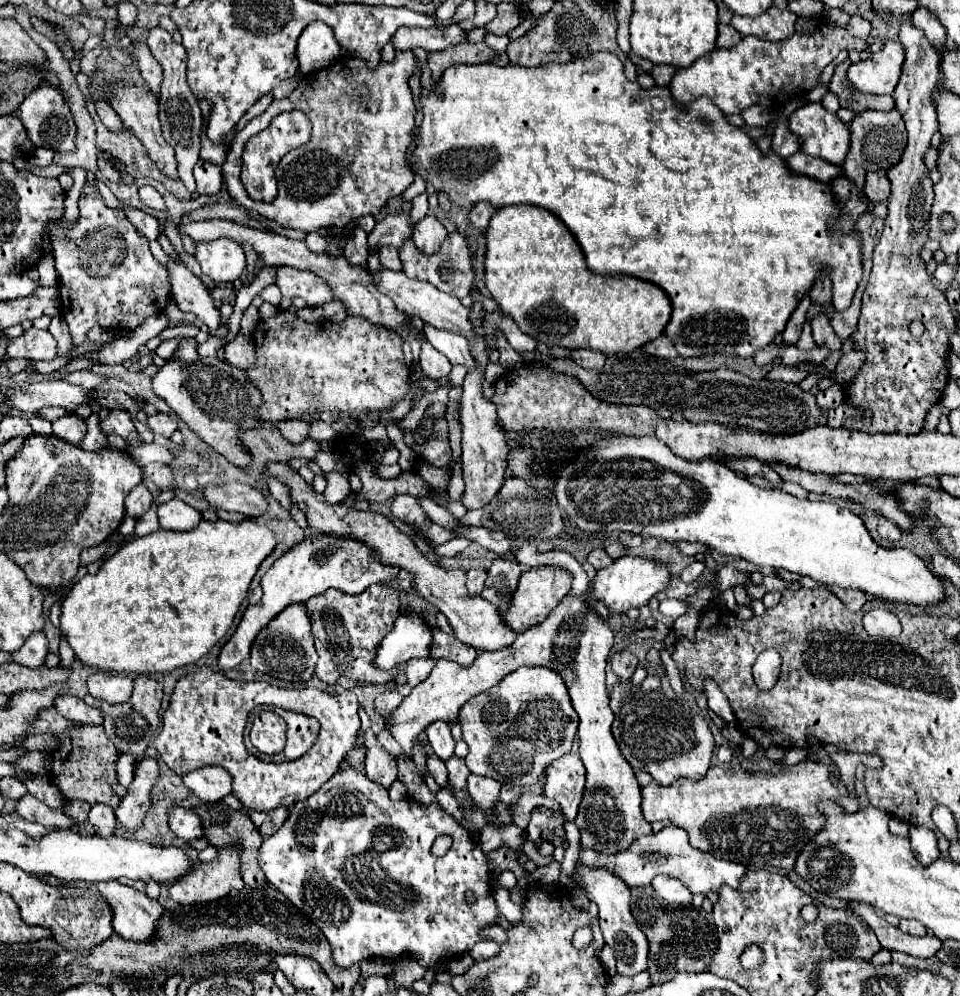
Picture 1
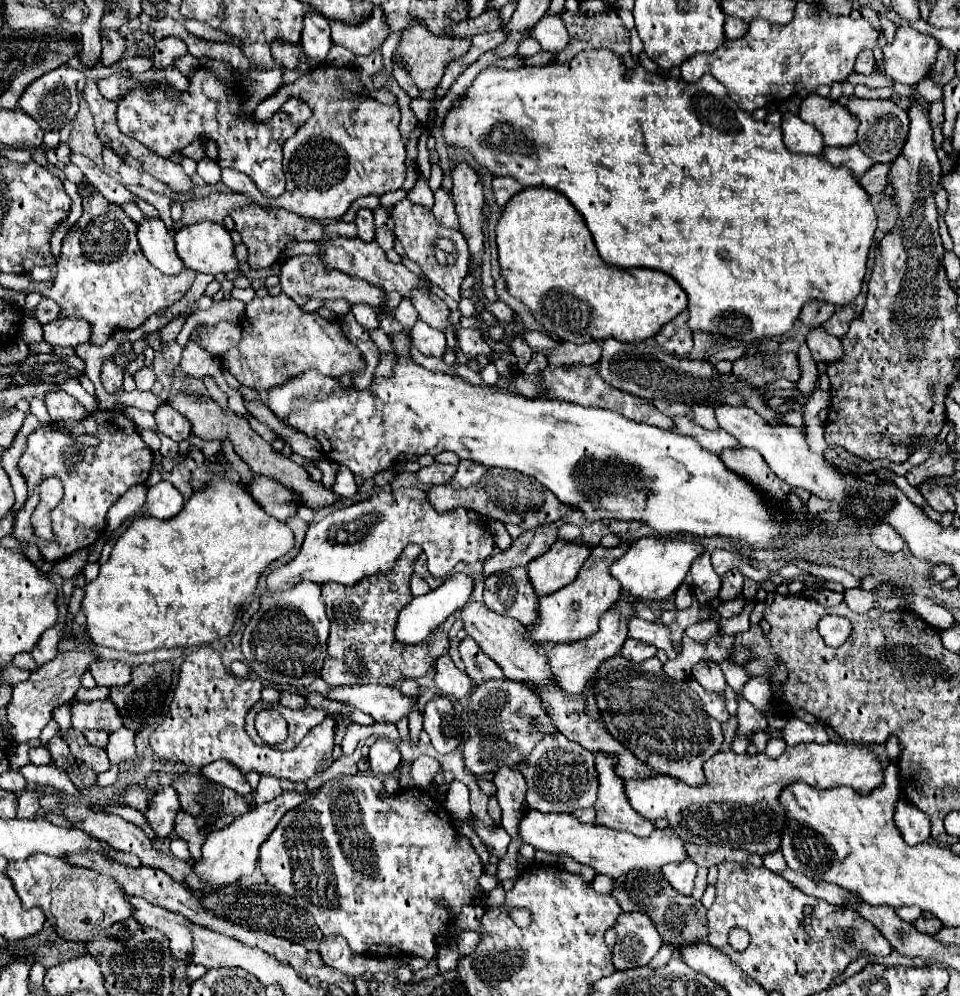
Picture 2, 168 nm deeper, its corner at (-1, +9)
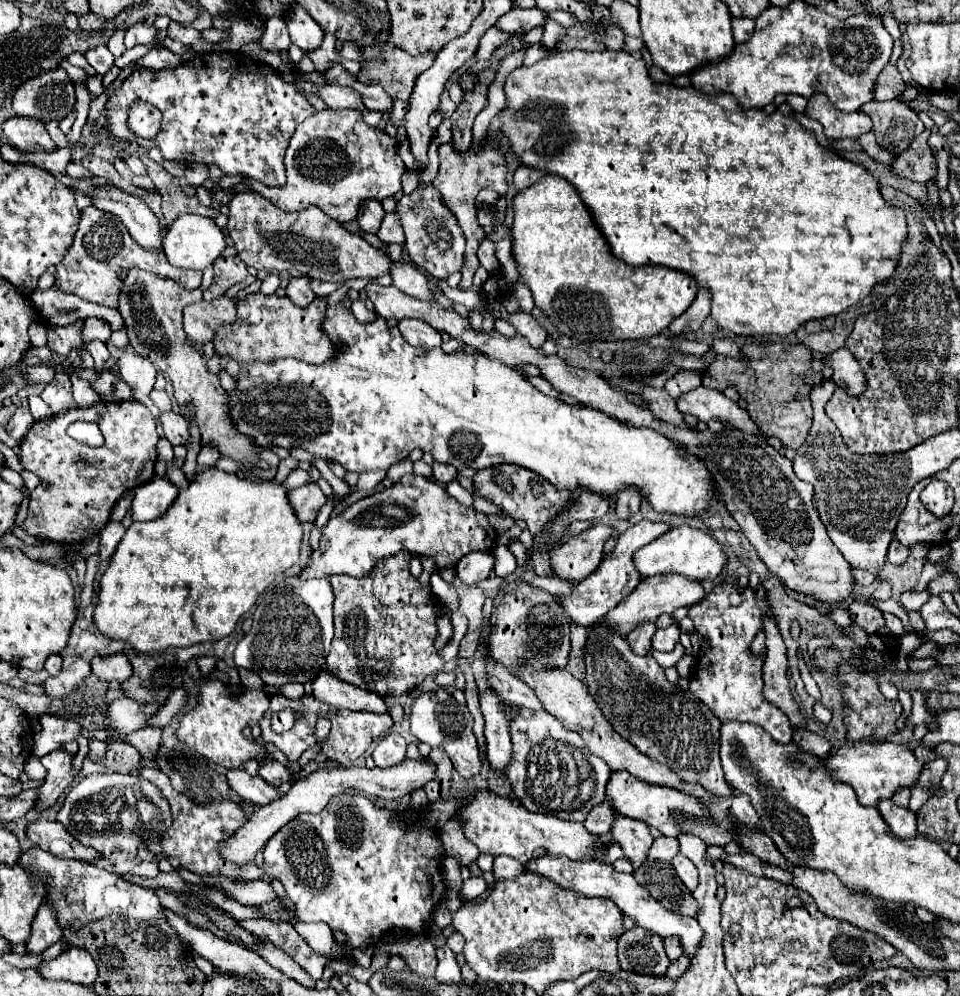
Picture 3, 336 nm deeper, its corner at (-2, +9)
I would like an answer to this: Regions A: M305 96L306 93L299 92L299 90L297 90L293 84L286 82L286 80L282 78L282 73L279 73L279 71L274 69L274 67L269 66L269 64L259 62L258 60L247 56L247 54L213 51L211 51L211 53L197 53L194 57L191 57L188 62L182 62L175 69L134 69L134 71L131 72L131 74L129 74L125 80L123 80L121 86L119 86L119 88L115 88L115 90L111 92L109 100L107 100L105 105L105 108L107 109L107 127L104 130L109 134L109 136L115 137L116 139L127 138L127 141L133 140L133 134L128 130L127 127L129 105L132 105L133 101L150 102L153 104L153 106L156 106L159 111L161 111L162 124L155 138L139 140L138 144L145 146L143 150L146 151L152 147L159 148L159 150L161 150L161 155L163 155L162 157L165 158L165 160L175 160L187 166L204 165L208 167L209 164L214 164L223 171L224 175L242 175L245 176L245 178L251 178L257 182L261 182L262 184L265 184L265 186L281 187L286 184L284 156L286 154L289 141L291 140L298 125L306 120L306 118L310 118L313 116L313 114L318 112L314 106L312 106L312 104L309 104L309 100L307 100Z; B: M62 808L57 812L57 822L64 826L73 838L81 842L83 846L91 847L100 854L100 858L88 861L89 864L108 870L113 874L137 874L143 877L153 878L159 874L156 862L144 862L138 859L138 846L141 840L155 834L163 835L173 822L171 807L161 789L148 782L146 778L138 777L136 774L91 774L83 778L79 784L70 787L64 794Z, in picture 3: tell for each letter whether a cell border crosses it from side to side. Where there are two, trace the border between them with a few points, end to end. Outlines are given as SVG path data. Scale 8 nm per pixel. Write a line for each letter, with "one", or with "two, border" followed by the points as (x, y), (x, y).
A: one
B: one

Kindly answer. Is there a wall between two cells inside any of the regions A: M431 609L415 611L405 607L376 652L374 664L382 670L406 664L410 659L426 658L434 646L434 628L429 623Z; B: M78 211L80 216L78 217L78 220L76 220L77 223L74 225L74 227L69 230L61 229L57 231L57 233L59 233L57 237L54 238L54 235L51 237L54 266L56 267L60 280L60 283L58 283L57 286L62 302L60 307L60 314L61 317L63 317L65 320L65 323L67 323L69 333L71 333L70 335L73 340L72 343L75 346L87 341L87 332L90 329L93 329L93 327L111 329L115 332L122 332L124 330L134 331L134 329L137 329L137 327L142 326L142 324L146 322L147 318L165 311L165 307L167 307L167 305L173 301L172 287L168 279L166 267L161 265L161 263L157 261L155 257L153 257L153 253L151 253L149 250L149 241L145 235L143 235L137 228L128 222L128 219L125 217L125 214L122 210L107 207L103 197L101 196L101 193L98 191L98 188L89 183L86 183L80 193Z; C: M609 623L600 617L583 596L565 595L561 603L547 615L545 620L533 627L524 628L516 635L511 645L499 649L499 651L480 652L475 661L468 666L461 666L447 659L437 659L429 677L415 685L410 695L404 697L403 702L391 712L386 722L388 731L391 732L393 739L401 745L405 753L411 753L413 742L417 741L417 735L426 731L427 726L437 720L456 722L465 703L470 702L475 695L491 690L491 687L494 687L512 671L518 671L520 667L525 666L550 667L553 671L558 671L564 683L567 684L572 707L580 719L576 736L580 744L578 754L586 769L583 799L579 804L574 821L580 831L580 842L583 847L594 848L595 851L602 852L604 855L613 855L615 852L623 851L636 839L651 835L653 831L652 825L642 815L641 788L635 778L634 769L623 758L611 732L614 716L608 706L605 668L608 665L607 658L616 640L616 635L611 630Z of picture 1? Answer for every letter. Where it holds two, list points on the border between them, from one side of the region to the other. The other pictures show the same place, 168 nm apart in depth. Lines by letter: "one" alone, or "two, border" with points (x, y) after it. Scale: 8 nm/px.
A: one
B: one
C: one

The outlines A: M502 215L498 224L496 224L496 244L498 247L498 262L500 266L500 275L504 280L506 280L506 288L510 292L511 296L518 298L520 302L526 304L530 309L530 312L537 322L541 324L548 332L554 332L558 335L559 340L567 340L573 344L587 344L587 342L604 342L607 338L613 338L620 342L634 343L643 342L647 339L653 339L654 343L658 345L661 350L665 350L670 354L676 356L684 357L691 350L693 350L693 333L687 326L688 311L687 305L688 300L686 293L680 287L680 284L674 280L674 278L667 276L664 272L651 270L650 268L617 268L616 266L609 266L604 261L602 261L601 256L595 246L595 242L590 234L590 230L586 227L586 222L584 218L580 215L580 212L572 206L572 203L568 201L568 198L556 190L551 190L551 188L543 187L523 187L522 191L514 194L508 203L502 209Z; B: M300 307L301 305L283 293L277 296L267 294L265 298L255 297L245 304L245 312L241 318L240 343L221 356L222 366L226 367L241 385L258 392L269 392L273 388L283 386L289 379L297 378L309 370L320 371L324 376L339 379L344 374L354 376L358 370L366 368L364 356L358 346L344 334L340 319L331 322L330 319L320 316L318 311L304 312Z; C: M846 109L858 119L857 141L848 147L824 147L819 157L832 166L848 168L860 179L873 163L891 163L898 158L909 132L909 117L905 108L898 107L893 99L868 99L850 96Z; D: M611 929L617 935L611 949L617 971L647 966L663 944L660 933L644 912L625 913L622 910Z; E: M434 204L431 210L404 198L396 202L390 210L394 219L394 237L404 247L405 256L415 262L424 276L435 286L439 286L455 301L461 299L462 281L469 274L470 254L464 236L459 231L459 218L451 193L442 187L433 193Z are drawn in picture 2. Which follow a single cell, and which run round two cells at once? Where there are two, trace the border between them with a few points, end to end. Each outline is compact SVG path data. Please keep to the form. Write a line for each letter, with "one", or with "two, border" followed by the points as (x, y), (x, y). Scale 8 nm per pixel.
A: two, border (686, 311), (678, 313), (651, 337)
B: one
C: two, border (855, 145), (864, 153), (873, 162)
D: one
E: two, border (431, 210), (431, 214), (439, 223), (458, 230)

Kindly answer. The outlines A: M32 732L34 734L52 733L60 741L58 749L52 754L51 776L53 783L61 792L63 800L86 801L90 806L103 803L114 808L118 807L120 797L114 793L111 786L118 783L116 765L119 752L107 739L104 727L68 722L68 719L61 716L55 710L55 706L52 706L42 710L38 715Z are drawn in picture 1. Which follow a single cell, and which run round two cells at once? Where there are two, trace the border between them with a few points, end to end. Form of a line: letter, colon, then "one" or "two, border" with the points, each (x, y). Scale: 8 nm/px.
A: one

